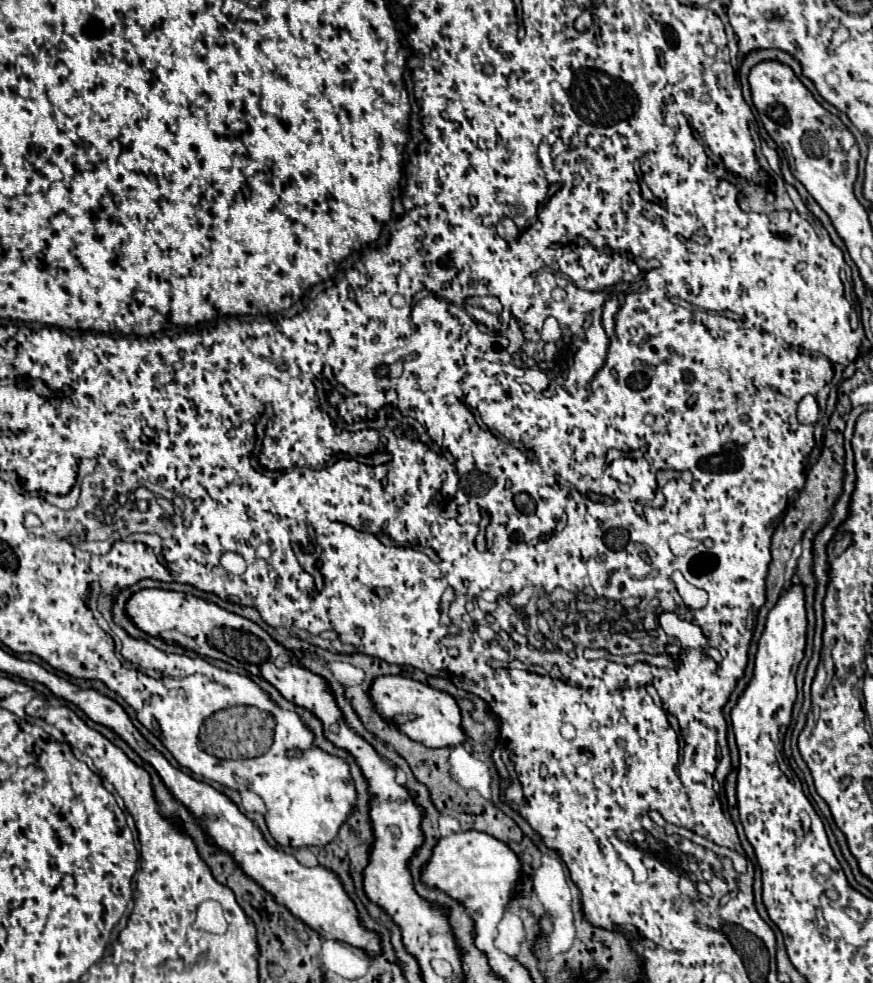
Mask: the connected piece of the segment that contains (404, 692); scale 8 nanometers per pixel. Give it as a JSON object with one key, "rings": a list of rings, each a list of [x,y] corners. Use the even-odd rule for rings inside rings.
{"rings":[[[382,675],[376,677],[368,689],[368,697],[374,703],[376,713],[392,727],[408,735],[412,741],[418,741],[426,747],[450,747],[464,741],[464,733],[460,729],[460,711],[456,701],[438,689],[432,689],[420,681],[402,675]],[[396,715],[412,715],[412,721],[396,723]]]}

